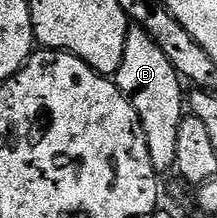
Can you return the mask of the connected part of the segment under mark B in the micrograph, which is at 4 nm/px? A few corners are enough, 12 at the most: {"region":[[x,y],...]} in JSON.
{"region":[[144,29],[127,30],[116,82],[169,172],[184,83]]}

